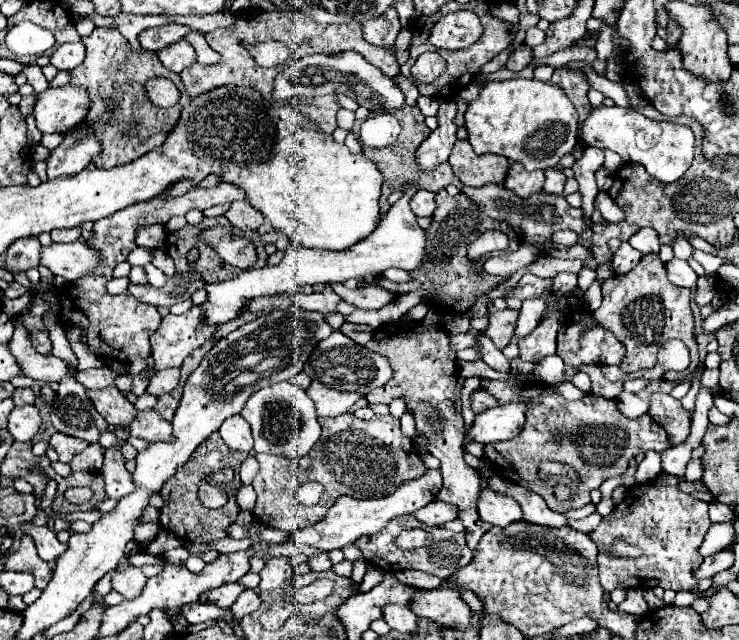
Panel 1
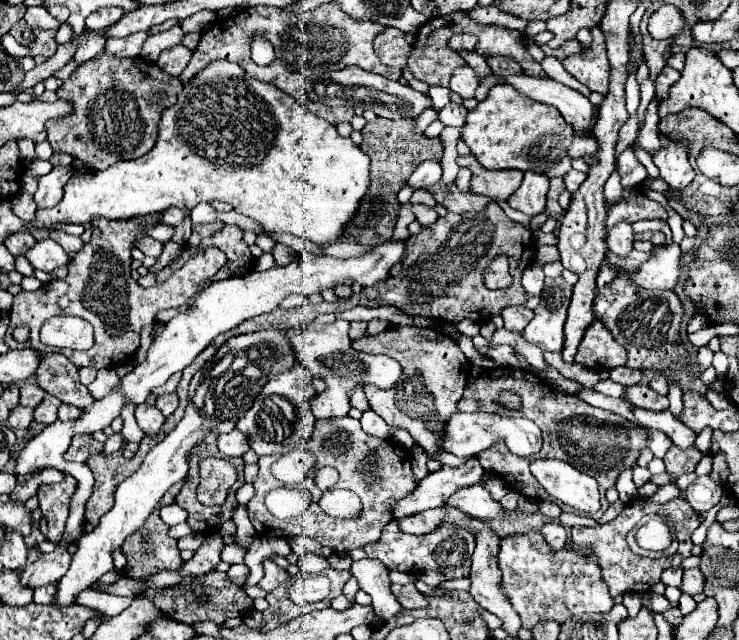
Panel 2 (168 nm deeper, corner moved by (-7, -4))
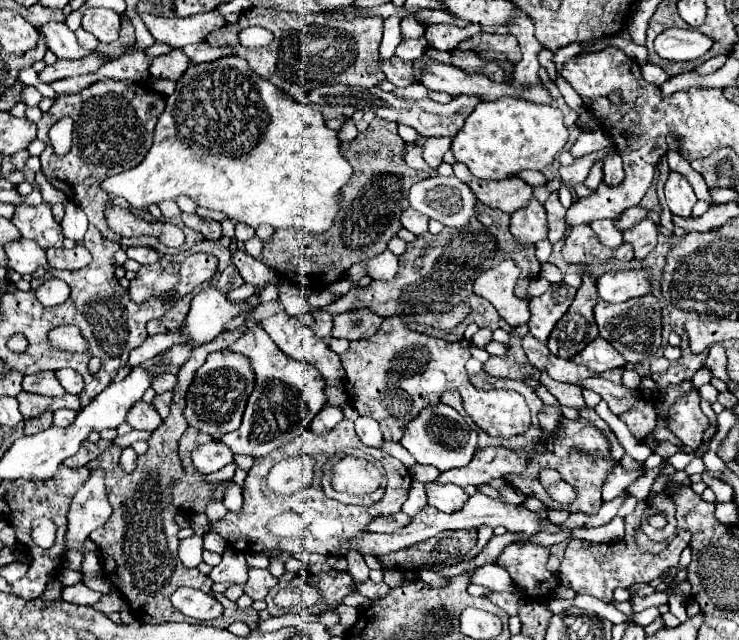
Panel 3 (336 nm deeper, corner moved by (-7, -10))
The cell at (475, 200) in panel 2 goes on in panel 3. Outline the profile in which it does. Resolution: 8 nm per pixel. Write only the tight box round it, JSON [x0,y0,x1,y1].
[409,176,477,228]

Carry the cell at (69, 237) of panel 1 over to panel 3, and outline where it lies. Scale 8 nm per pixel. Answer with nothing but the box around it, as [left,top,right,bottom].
[47,246,91,270]

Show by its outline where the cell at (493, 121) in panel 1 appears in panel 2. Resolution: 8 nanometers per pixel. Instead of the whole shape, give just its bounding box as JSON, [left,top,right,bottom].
[461,84,573,174]

